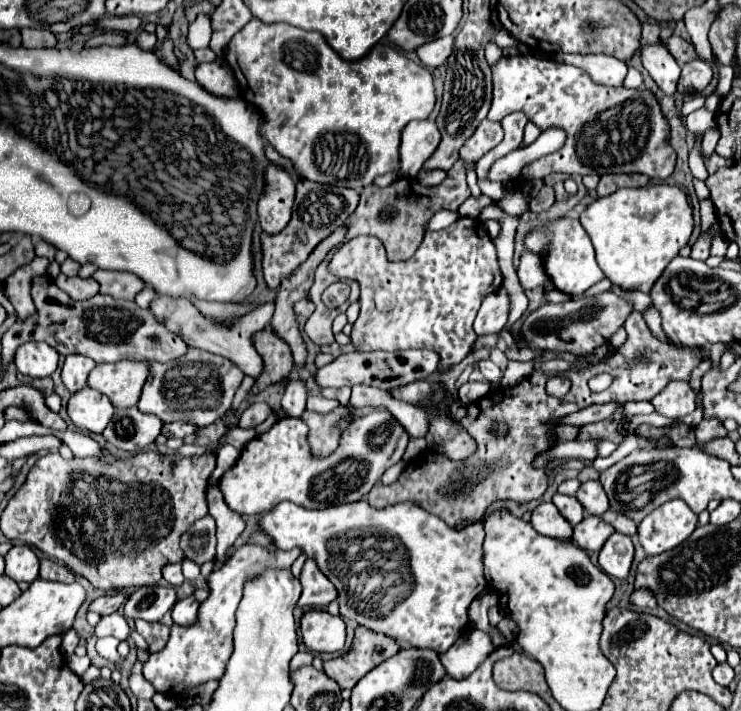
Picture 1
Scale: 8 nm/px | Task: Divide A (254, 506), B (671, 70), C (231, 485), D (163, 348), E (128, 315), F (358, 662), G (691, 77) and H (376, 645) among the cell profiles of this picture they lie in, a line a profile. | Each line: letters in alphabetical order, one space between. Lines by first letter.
A C
B
D E
F H
G

